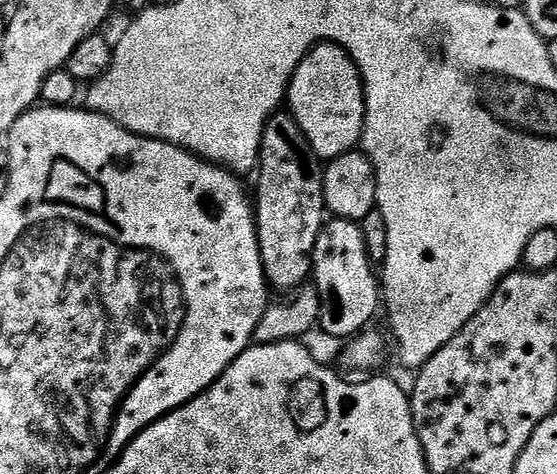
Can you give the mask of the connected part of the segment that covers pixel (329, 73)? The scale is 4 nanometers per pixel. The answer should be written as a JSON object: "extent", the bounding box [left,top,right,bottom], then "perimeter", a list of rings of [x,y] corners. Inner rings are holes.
{"extent":[285,44,366,162],"perimeter":[[[316,44],[296,66],[294,77],[290,79],[290,87],[286,90],[285,103],[290,103],[289,115],[304,130],[304,138],[308,138],[310,149],[318,159],[329,162],[340,158],[340,154],[353,152],[362,143],[362,131],[366,121],[366,87],[362,85],[362,75],[356,62],[338,44]]]}

